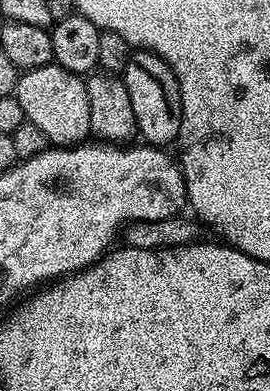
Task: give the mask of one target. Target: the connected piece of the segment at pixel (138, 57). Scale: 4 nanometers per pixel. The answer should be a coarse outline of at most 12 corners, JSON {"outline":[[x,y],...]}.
{"outline":[[136,50],[122,79],[139,139],[175,145],[182,126],[176,76]]}

